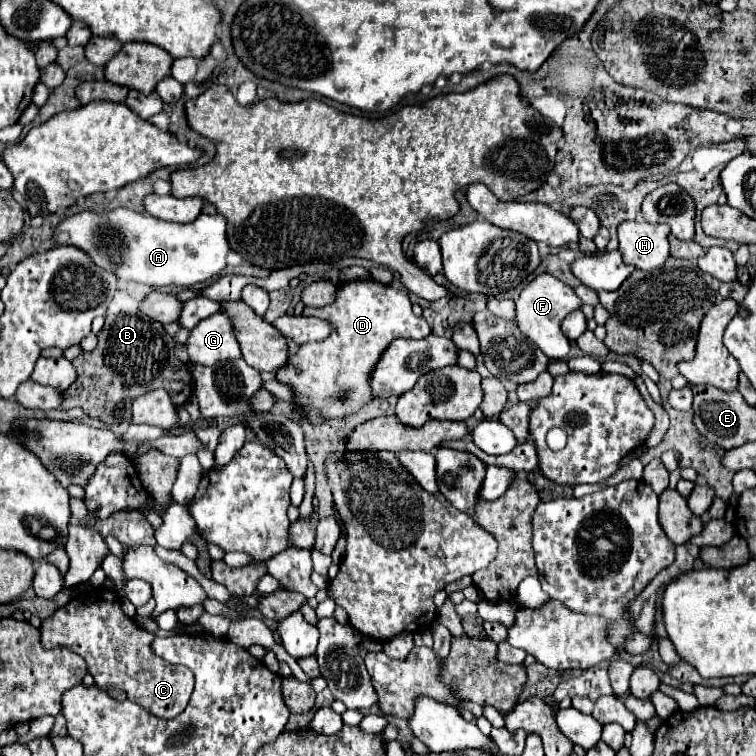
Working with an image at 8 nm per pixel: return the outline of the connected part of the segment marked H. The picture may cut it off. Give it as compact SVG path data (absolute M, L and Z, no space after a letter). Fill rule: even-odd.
M625 221L617 227L619 253L627 265L643 271L663 267L669 257L669 225L651 225L647 221Z

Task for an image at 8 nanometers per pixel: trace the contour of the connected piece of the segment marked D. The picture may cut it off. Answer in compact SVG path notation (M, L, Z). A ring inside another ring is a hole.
M373 279L341 283L335 303L321 309L307 307L305 315L329 319L335 325L335 331L331 339L301 345L297 355L291 357L289 367L285 367L285 371L277 371L277 379L293 387L297 393L297 409L305 413L311 423L341 419L359 411L369 403L365 399L365 379L369 379L369 367L377 363L377 355L385 351L387 343L399 337L421 339L431 333L427 321L413 315L411 301L405 291Z

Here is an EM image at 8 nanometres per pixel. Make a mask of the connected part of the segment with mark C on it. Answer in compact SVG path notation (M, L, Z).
M95 589L89 597L83 597L83 601L71 599L41 625L43 647L67 647L81 655L99 689L121 689L127 693L127 699L153 711L153 715L171 719L189 703L193 673L183 665L171 665L159 659L151 649L153 639L153 633L145 631L123 613L121 599L111 589Z

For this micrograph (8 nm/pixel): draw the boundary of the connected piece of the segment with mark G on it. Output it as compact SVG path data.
M217 313L203 319L189 335L187 343L189 361L197 365L215 365L225 359L239 359L241 349L235 339L235 329L227 315Z

